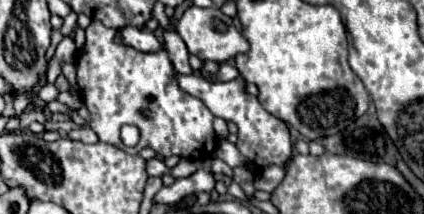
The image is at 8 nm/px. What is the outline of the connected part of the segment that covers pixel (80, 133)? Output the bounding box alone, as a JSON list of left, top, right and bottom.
[69,126,99,144]

